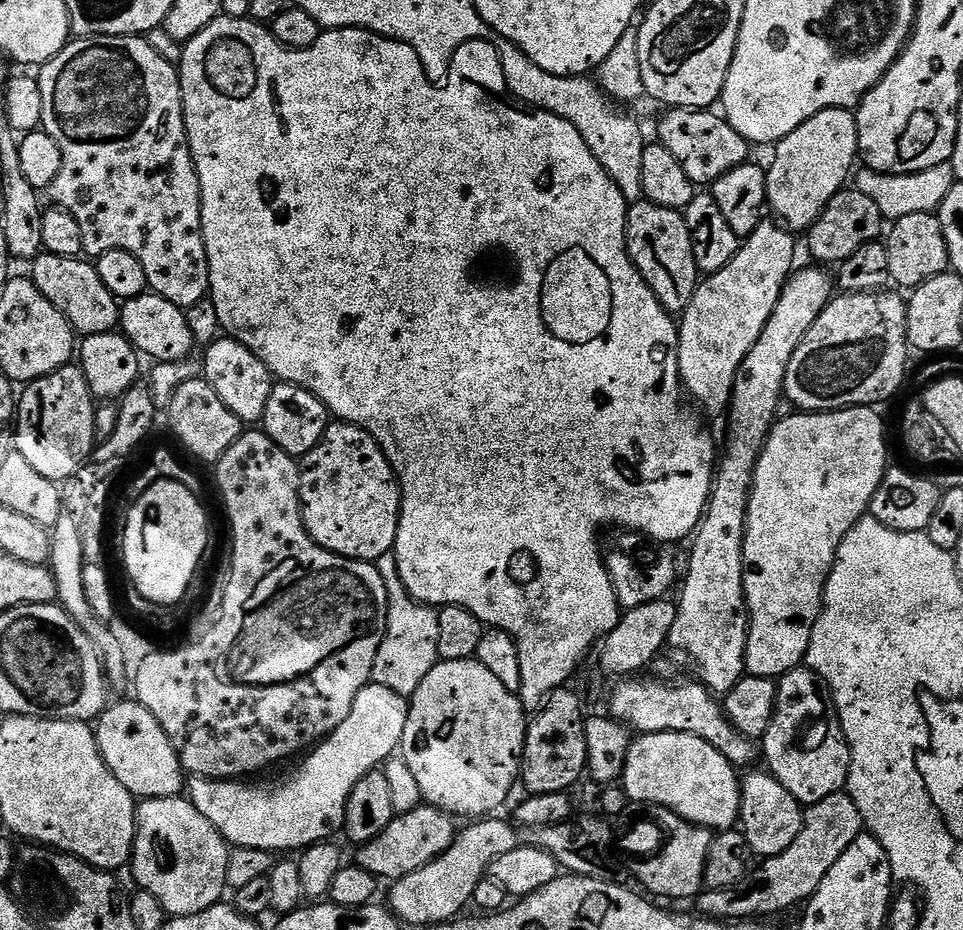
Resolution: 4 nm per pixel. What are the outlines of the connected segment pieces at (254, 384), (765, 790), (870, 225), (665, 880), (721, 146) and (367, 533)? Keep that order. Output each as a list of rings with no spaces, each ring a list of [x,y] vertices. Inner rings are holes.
[[[217,338],[203,349],[202,379],[214,386],[214,394],[240,419],[241,425],[256,426],[266,414],[266,402],[270,402],[270,390],[274,383],[272,371],[242,342],[231,338]]]
[[[749,771],[745,775],[749,776],[744,776],[740,785],[741,808],[738,828],[743,832],[749,850],[757,857],[767,858],[782,854],[782,850],[786,850],[786,846],[790,846],[790,842],[798,838],[798,830],[802,830],[804,821],[804,808],[796,801],[794,794],[790,794],[790,790],[782,786],[782,782],[773,778],[771,772],[756,771]]]
[[[845,186],[838,194],[834,194],[834,198],[830,198],[826,210],[822,210],[814,226],[808,229],[806,233],[808,252],[816,259],[813,261],[817,265],[838,266],[862,246],[877,243],[881,239],[885,224],[885,218],[878,210],[874,198],[866,198],[866,194],[862,194],[854,186]]]
[[[680,816],[676,820],[668,820],[668,836],[672,836],[672,840],[668,840],[668,848],[664,848],[656,860],[640,864],[640,868],[635,868],[631,875],[636,880],[641,880],[653,892],[653,897],[665,896],[668,900],[691,901],[705,891],[704,871],[713,835],[712,830],[691,824]]]
[[[672,108],[660,120],[660,136],[658,142],[674,154],[674,159],[686,170],[686,178],[690,178],[697,186],[711,186],[726,170],[734,170],[734,166],[745,163],[749,159],[748,141],[730,126],[723,115],[712,110],[695,108]]]
[[[329,423],[318,446],[300,464],[300,516],[313,542],[339,556],[375,562],[395,549],[400,525],[400,482],[369,432],[353,424]]]

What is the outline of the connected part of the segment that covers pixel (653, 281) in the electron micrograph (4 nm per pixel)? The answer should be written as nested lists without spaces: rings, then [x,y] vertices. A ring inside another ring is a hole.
[[[641,198],[628,209],[624,236],[628,239],[628,256],[632,265],[642,274],[646,286],[650,286],[661,306],[670,314],[683,314],[702,279],[683,211],[658,206]]]

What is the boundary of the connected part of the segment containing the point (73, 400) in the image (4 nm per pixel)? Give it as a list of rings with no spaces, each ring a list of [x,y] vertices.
[[[72,362],[31,381],[25,388],[28,389],[24,393],[19,393],[14,417],[15,451],[20,452],[22,458],[42,474],[42,478],[65,482],[72,475],[75,477],[84,463],[89,463],[98,443],[94,430],[97,401],[86,382],[84,371]]]

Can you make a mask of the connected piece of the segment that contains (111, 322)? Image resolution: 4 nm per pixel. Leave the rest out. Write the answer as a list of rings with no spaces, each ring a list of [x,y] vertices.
[[[44,252],[31,261],[30,268],[32,283],[66,317],[73,333],[81,337],[93,336],[111,332],[119,325],[121,305],[110,294],[110,290],[102,286],[102,278],[98,278],[95,263],[75,256],[55,256]]]

